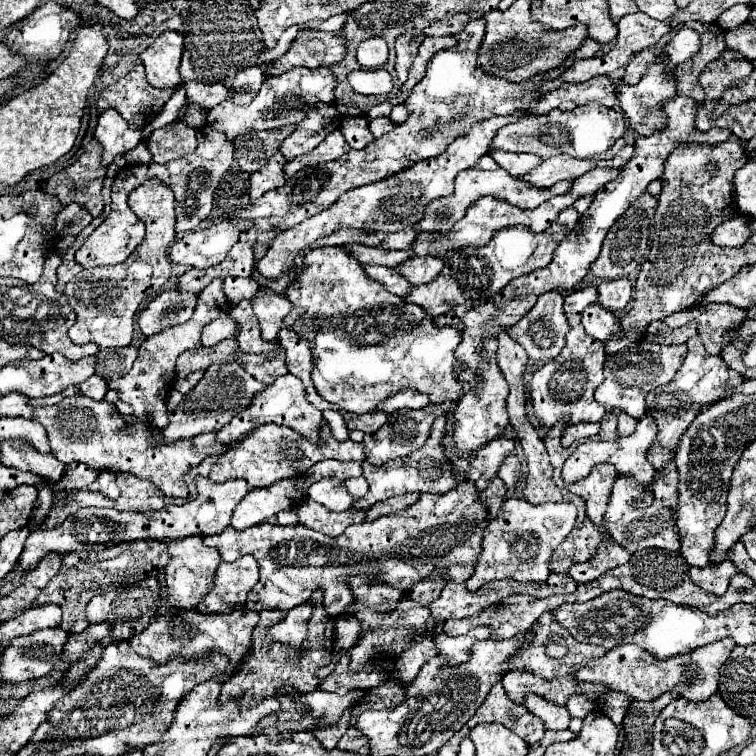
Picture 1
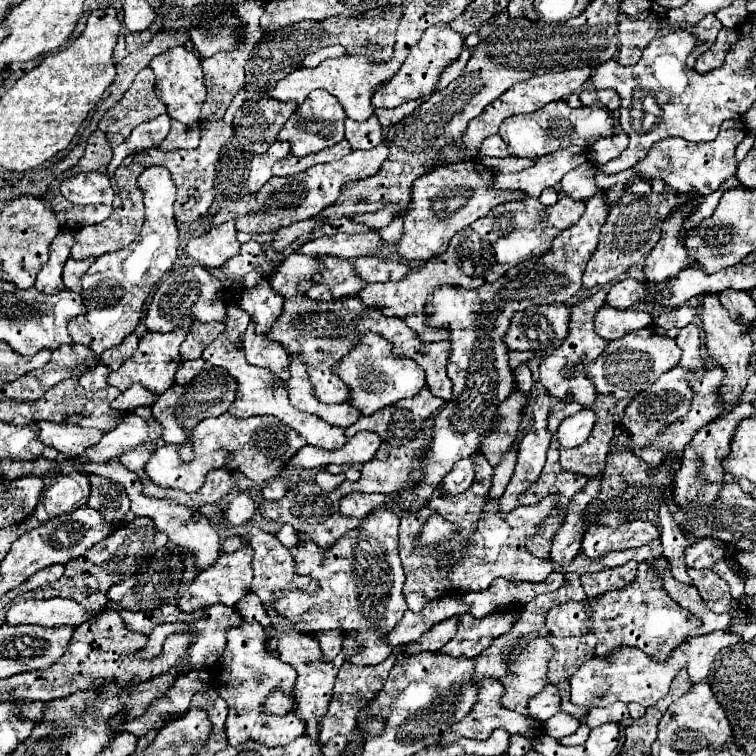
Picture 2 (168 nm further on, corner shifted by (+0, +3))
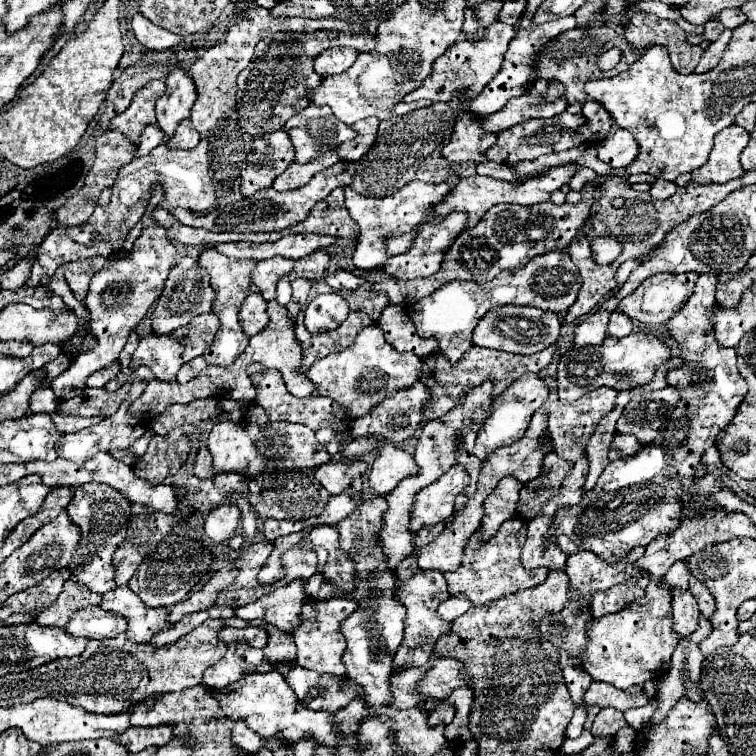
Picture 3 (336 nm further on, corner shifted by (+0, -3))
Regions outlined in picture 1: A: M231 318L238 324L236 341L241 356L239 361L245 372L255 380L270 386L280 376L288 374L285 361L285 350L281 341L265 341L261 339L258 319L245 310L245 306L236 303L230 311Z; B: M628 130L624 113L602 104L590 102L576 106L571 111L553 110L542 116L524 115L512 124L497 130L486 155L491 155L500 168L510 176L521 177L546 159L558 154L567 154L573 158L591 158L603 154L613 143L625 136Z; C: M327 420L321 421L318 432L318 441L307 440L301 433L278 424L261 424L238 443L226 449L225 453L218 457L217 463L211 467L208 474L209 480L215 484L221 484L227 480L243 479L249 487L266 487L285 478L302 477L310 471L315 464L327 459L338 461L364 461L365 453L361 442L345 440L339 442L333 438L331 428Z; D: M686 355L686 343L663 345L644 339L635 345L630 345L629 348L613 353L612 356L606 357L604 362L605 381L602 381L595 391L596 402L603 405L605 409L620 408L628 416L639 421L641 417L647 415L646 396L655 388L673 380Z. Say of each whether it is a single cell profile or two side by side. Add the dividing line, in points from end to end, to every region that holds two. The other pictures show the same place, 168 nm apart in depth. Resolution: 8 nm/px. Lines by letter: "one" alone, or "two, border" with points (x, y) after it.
A: two, border (276, 341), (277, 350), (273, 356), (267, 356), (263, 352), (242, 353)
B: two, border (490, 154), (495, 150), (517, 153), (530, 152), (541, 159)
C: one
D: one

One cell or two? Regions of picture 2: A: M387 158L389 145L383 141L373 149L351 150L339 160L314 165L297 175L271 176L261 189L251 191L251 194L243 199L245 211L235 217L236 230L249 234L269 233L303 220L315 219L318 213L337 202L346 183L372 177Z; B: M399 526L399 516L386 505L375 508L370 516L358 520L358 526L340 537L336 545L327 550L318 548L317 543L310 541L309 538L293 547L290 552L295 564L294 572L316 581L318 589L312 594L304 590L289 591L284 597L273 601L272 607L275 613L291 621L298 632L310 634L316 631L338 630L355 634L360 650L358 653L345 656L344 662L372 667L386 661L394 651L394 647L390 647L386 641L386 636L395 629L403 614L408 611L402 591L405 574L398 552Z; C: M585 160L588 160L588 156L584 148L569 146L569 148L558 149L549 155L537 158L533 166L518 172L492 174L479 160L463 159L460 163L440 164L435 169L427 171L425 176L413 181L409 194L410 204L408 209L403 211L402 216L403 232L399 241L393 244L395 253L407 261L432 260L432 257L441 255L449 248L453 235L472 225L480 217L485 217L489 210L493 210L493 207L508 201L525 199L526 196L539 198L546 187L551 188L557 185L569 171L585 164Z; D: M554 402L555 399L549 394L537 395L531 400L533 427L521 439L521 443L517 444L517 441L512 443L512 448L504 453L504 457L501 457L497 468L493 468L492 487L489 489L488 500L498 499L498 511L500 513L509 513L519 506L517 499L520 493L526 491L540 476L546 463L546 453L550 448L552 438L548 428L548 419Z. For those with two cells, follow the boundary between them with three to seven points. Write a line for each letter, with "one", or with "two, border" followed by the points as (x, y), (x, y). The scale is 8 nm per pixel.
A: one
B: one
C: two, border (493, 174), (492, 185), (495, 188), (500, 190), (518, 190), (526, 195)
D: two, border (518, 444), (513, 472), (498, 500)

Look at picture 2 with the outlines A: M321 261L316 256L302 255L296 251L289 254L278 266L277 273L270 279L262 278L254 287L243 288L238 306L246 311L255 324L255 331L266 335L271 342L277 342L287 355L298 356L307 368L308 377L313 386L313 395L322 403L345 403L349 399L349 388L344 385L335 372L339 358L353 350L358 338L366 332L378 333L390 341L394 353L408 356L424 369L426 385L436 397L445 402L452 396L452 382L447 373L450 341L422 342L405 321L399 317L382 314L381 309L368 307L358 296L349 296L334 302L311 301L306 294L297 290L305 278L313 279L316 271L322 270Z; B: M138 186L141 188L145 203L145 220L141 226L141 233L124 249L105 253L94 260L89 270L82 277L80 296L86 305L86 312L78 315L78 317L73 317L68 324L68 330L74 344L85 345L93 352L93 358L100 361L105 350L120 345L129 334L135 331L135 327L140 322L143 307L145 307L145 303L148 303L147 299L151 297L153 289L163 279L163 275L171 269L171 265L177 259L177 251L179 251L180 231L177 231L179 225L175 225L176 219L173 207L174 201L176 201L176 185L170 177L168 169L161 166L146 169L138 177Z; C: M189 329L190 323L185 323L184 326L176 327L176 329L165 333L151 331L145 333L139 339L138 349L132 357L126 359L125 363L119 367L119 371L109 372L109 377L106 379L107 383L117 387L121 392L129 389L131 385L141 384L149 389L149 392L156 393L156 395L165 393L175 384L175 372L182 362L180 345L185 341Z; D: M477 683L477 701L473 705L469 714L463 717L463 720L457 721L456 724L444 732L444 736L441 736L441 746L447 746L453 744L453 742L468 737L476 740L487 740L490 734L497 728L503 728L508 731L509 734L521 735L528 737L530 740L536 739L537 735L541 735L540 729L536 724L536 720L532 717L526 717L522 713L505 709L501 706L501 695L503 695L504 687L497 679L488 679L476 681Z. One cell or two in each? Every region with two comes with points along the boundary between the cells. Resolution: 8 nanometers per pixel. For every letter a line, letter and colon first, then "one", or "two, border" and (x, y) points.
A: two, border (268, 279), (268, 283), (283, 299), (283, 303), (280, 313), (266, 334)
B: one
C: one
D: one

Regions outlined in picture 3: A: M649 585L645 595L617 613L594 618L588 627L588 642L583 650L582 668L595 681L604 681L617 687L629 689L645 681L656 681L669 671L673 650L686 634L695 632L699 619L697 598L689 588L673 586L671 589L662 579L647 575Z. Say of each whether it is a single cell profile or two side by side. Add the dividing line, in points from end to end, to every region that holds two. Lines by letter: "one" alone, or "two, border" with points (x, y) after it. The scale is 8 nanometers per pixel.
A: two, border (671, 589), (671, 625), (681, 638)

